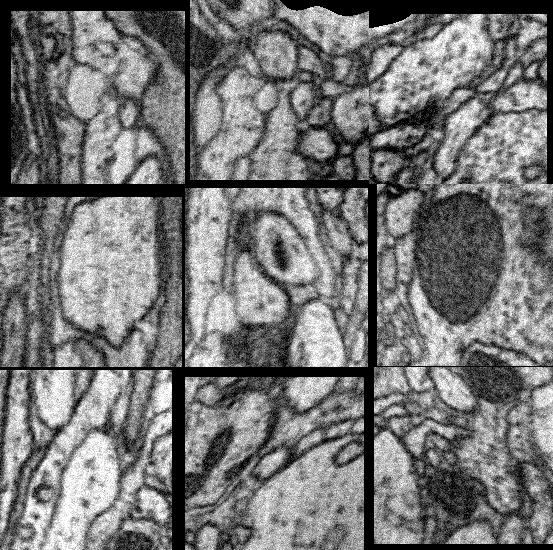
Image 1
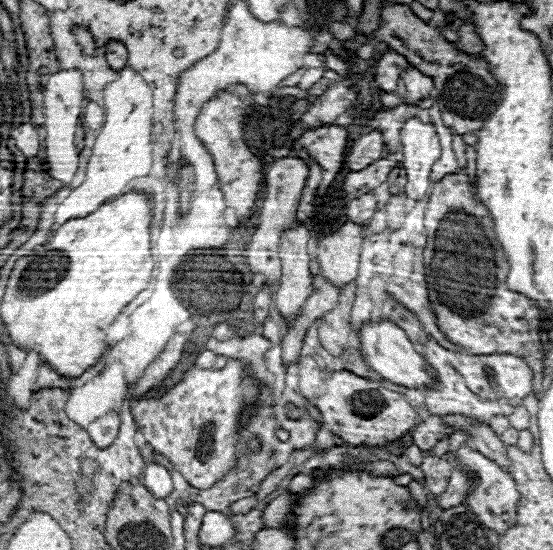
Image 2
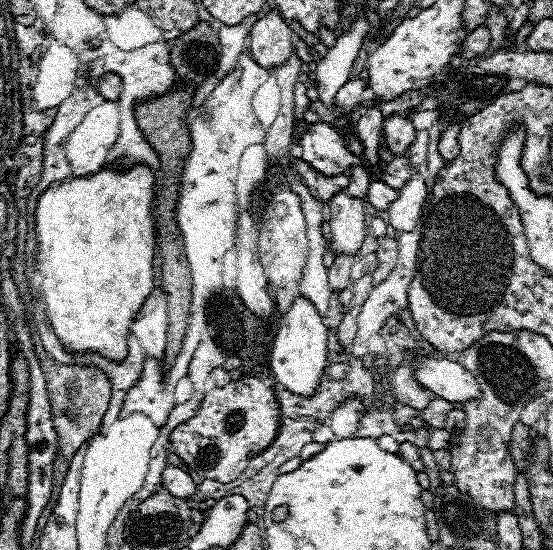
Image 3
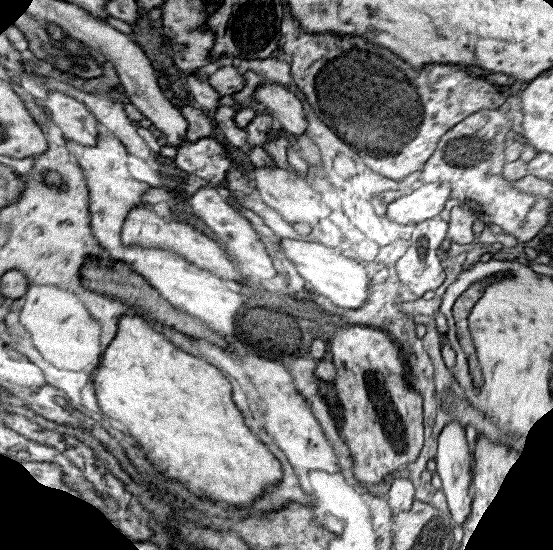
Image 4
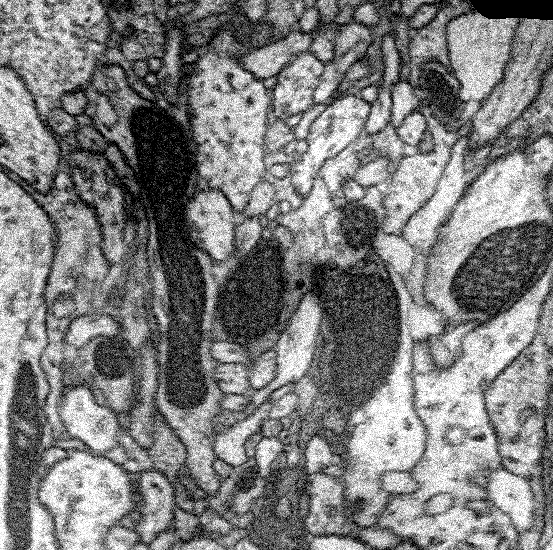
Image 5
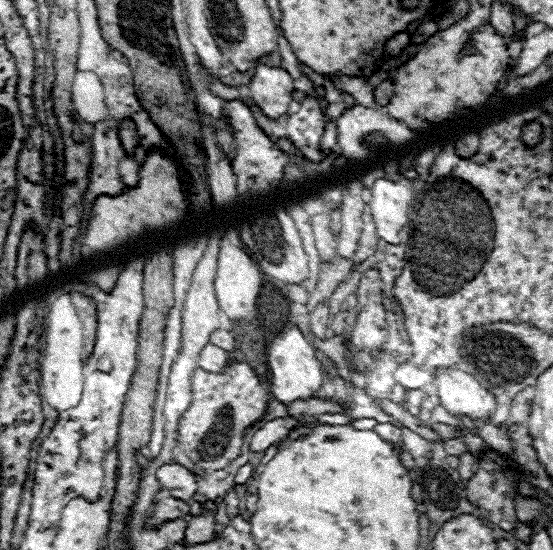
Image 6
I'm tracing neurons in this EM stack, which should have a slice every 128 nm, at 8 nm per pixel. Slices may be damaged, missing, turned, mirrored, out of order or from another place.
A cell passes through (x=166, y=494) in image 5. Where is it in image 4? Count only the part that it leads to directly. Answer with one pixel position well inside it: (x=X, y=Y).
(x=203, y=93)

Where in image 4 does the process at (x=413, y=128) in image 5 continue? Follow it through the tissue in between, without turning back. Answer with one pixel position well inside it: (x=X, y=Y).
(x=400, y=495)

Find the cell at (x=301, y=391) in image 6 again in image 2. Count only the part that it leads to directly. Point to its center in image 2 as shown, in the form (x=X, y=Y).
(x=296, y=284)

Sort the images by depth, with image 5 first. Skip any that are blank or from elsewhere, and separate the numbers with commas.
5, 2, 4, 3, 1, 6

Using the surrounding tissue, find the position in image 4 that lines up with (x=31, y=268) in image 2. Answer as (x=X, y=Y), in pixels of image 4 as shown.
(x=145, y=459)

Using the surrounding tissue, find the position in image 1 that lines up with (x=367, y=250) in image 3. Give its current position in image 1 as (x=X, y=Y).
(x=359, y=241)

